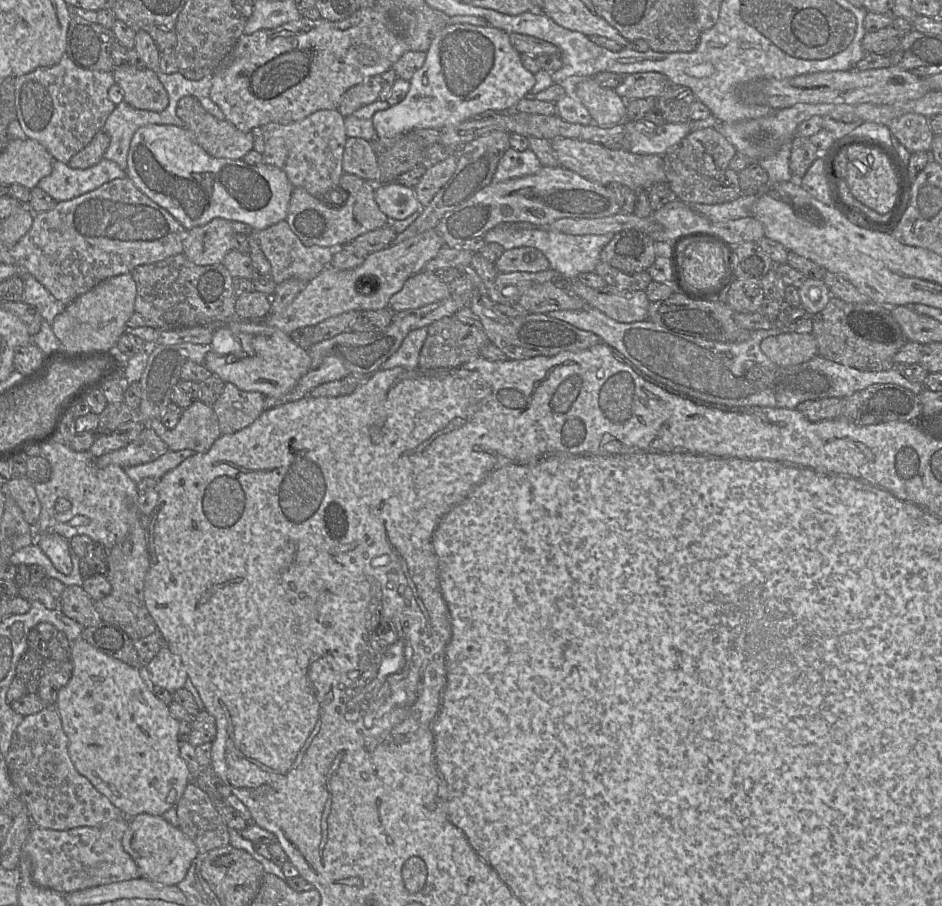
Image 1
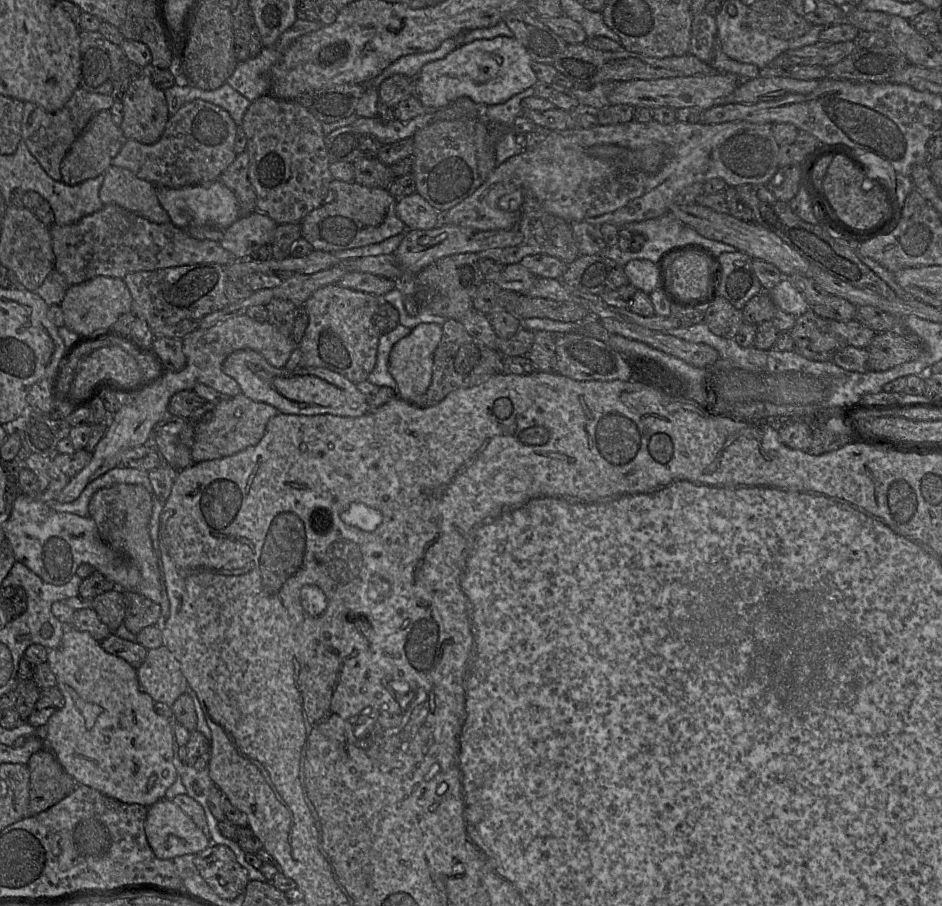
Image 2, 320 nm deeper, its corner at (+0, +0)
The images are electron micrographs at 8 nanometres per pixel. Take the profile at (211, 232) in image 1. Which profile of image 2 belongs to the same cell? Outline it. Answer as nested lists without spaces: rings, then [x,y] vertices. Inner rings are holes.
[[[255,210],[246,216],[239,217],[238,220],[225,228],[223,238],[219,243],[236,259],[249,259],[250,254],[260,246],[270,245],[277,225],[267,214]]]

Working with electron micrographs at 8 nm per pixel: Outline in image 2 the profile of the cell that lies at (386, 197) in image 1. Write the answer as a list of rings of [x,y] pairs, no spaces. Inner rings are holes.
[[[416,192],[397,199],[395,211],[407,230],[429,230],[443,224],[442,213]]]

